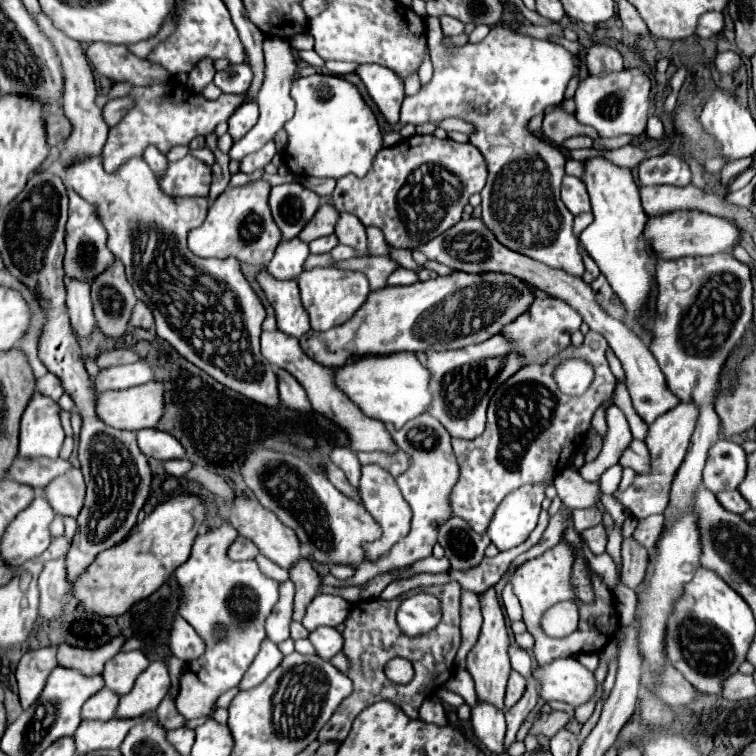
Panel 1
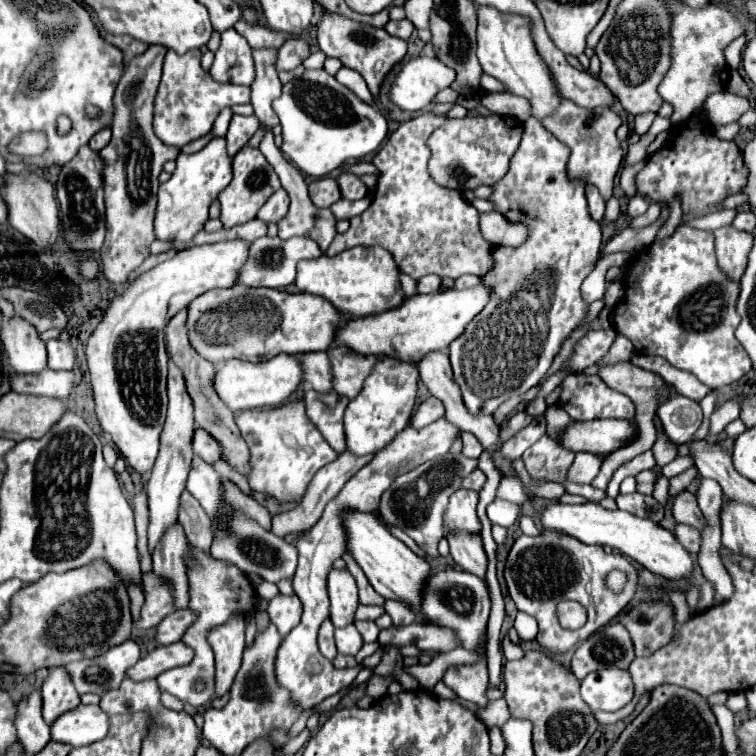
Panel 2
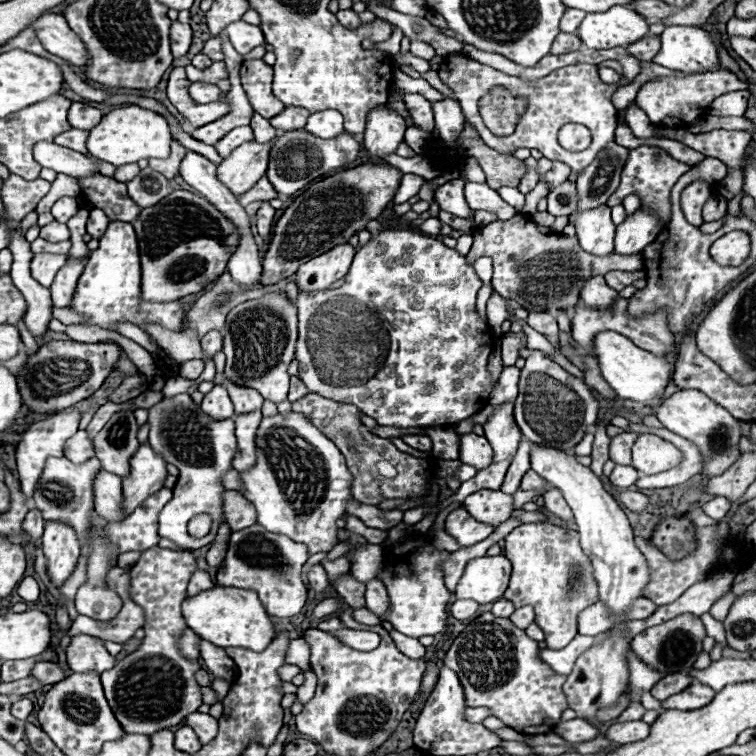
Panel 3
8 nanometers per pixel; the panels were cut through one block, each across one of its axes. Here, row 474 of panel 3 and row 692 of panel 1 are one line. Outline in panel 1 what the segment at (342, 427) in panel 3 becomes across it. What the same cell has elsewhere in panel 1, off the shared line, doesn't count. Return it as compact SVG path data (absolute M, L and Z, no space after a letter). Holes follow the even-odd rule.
M450 582L444 586L430 586L424 592L436 596L440 600L442 606L442 620L440 624L424 634L424 636L414 636L408 638L404 636L404 632L400 632L400 626L396 624L396 610L398 606L404 602L404 598L408 598L410 592L398 596L396 600L382 600L382 598L370 598L370 600L360 600L362 604L354 606L348 614L348 618L344 620L344 648L342 652L350 658L352 668L348 672L350 680L354 682L354 692L342 700L342 704L336 708L336 712L332 714L332 718L324 724L324 728L318 734L320 742L328 742L328 740L336 740L342 742L350 728L354 718L370 704L384 700L382 698L382 688L394 686L396 688L396 696L394 702L398 706L404 706L404 712L410 718L418 718L418 708L422 704L422 700L432 692L432 686L438 684L438 680L448 680L454 672L454 656L456 650L460 646L460 584ZM394 656L402 656L408 658L414 664L414 678L408 684L392 684L386 674L384 674L384 666L388 660L392 660Z

